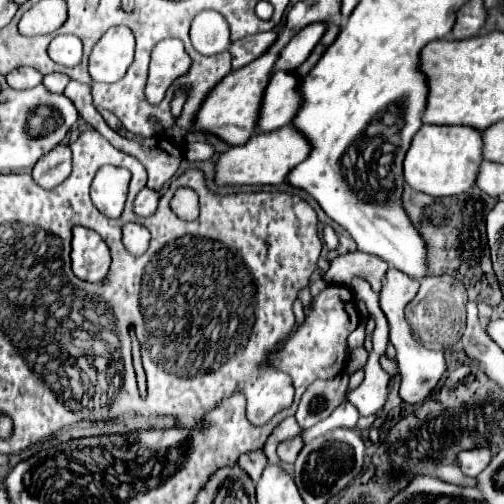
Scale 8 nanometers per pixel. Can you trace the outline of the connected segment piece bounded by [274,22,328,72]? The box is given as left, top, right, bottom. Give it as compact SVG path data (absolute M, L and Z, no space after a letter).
M316 22L306 26L300 34L296 34L292 38L292 42L280 52L280 58L274 66L274 70L296 70L312 52L312 48L320 42L320 36L324 36L328 24L326 22Z

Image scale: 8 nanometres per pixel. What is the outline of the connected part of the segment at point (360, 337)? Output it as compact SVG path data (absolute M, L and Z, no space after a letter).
M360 322L358 328L348 336L348 348L354 350L358 346L364 346L364 338L366 338L366 334L364 334L364 322Z

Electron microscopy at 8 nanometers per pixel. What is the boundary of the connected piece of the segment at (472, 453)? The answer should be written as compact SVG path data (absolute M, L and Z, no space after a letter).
M474 448L474 450L464 450L456 458L456 466L466 474L466 476L478 476L486 464L492 460L490 448Z

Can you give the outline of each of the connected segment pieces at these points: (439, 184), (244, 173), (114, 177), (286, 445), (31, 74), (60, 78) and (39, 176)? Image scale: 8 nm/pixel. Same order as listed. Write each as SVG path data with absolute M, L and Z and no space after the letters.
M424 124L414 140L412 146L406 154L404 160L404 180L410 184L414 190L430 194L430 196L458 196L468 192L474 182L476 182L476 172L480 170L480 164L484 160L484 140L480 140L480 130L470 128L470 126L434 126L434 124Z
M292 124L278 128L276 132L256 132L256 136L252 136L246 144L234 146L220 156L216 164L216 184L282 184L288 178L288 172L292 172L292 168L304 158L308 158L308 140L304 140Z
M102 166L90 186L90 196L94 206L108 218L118 218L124 212L124 202L128 196L130 172L126 168Z
M292 438L292 440L284 440L284 442L280 442L278 444L278 458L280 460L284 460L284 462L294 462L296 460L296 456L298 456L298 452L300 452L300 448L302 448L302 438Z
M16 68L12 70L8 76L6 76L6 82L10 88L16 88L16 90L24 90L24 88L32 88L32 86L38 86L42 82L42 74L32 70L32 68Z
M50 74L50 76L46 76L44 78L44 86L50 90L50 92L64 92L64 88L66 88L66 84L70 82L70 78L66 76L66 74Z
M58 144L56 148L52 148L48 154L44 154L36 162L36 166L32 170L32 178L44 190L52 190L60 182L64 182L64 178L70 172L72 172L72 154L70 154L70 148L66 144Z

